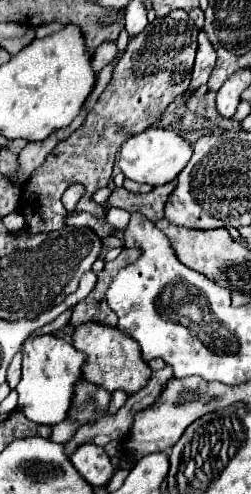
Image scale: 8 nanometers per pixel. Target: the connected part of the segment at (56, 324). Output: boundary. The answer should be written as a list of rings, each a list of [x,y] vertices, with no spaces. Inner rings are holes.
[[[68,309],[64,313],[62,313],[60,316],[58,316],[54,321],[52,321],[49,324],[46,324],[42,328],[37,329],[33,336],[43,335],[43,334],[51,334],[58,331],[63,330],[68,324],[72,316],[72,309]]]

